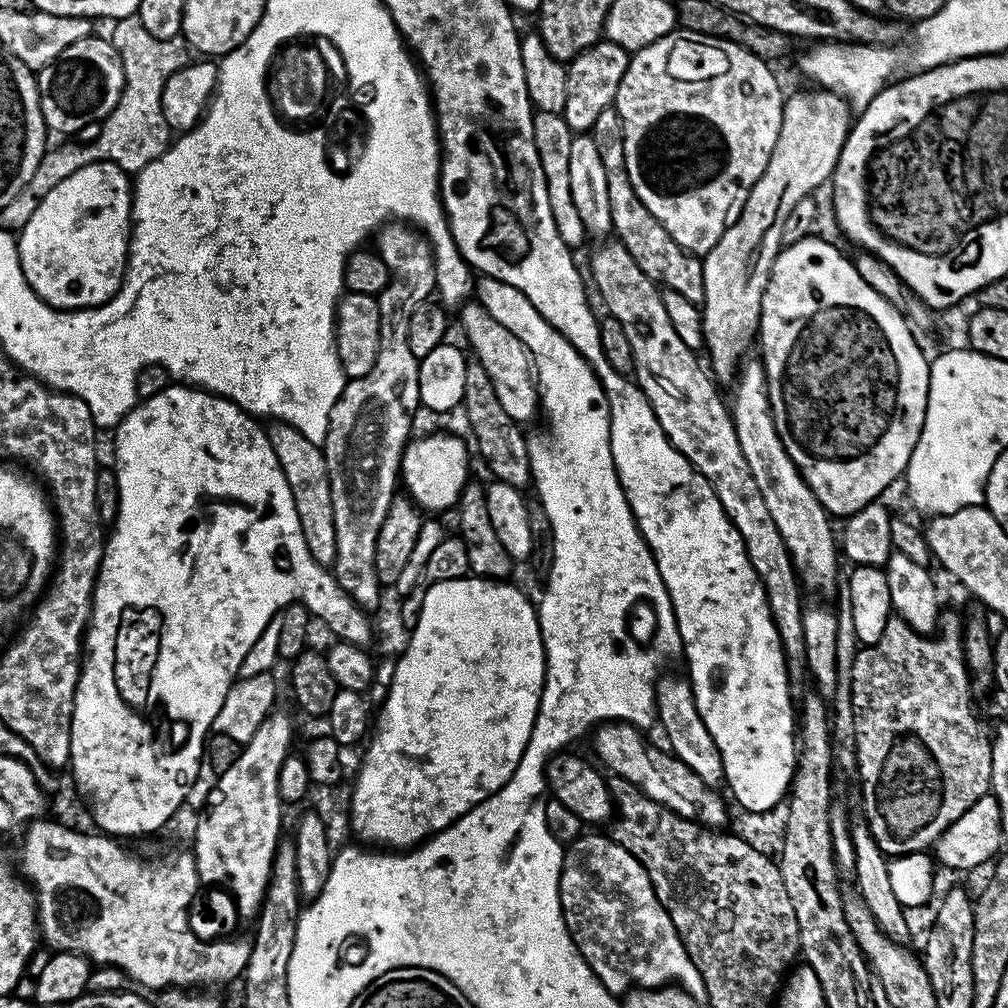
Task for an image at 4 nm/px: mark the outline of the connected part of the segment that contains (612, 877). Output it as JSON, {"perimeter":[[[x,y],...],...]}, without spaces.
{"perimeter":[[[608,836],[576,837],[574,847],[564,858],[564,868],[560,872],[560,905],[568,933],[578,946],[582,958],[592,967],[592,972],[600,979],[600,984],[613,996],[620,998],[636,990],[660,990],[663,984],[680,984],[693,1000],[704,1002],[708,999],[708,991],[702,982],[702,974],[698,974],[698,966],[694,966],[692,957],[681,942],[674,922],[670,922],[670,914],[658,902],[654,894],[654,886],[646,874],[646,870],[626,850],[619,840]]]}

